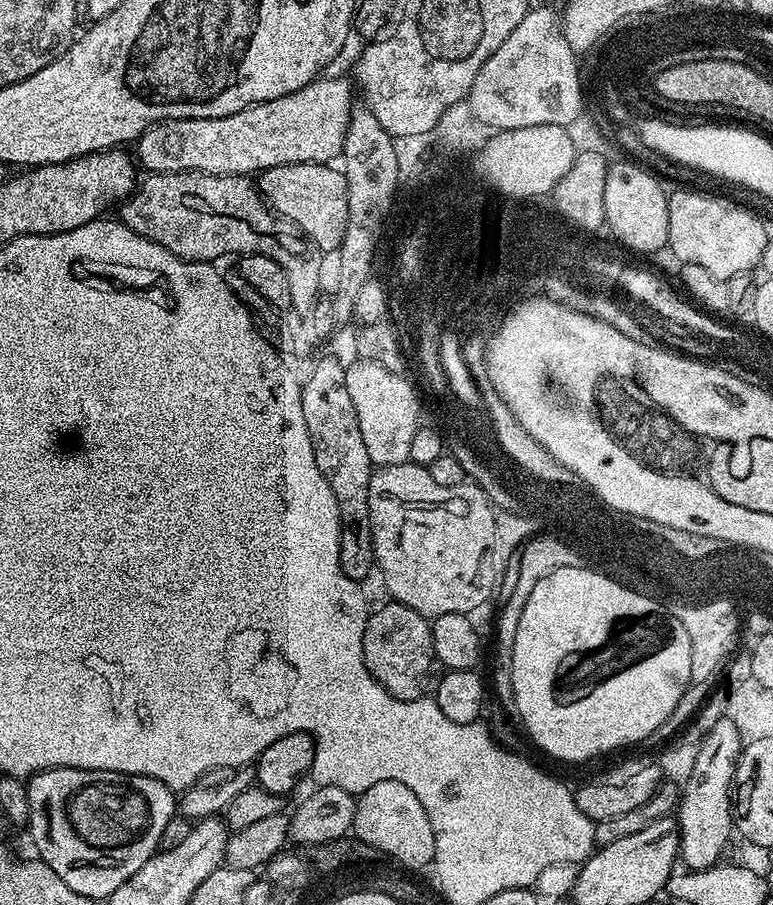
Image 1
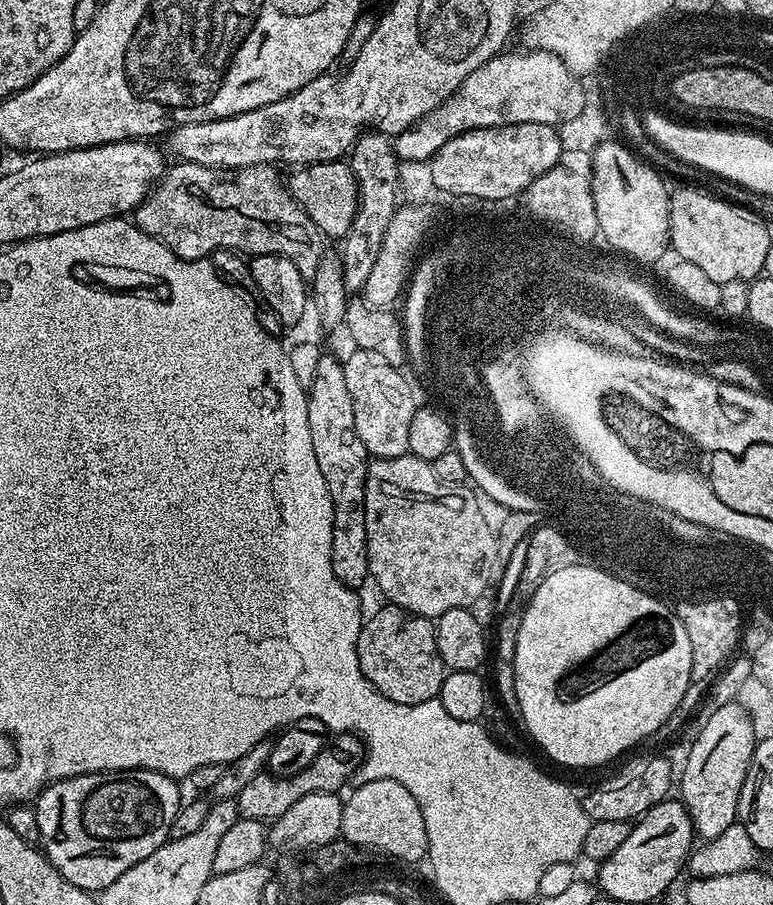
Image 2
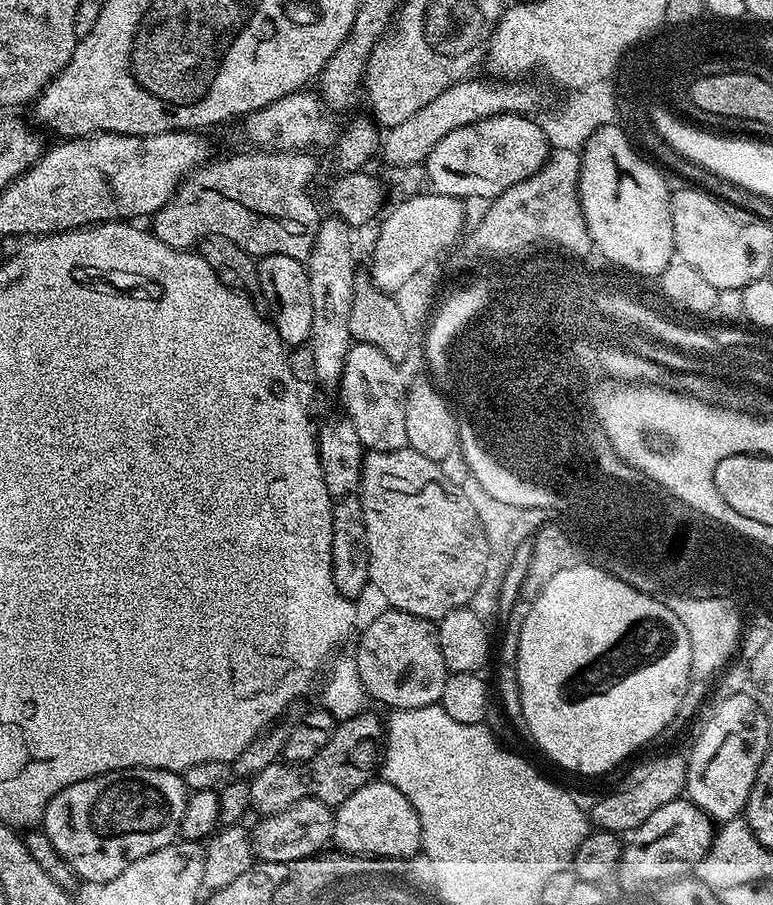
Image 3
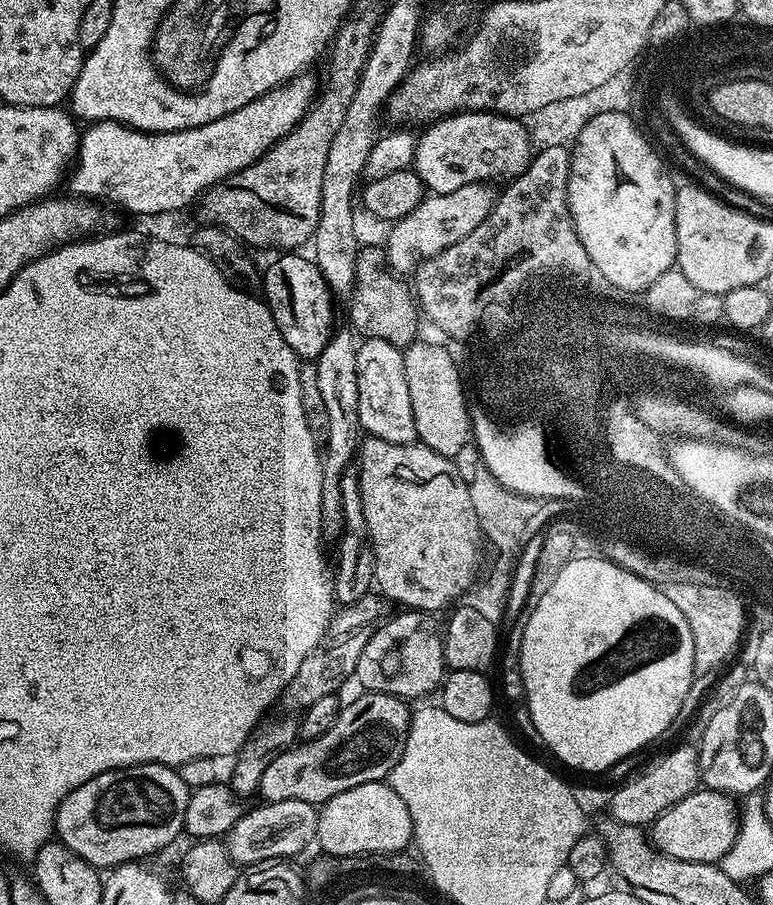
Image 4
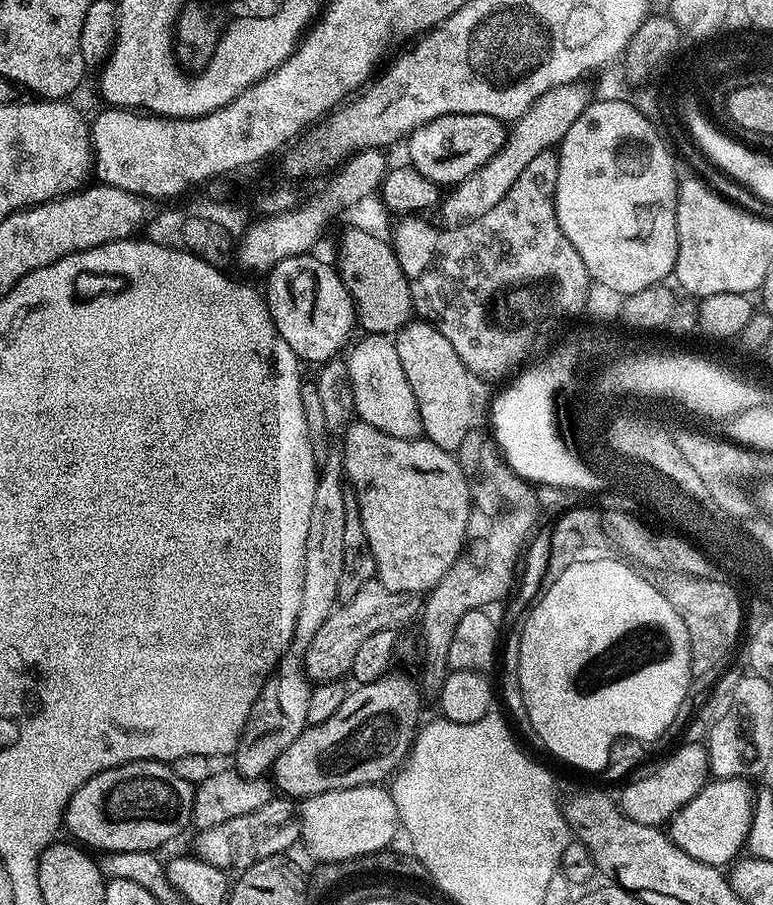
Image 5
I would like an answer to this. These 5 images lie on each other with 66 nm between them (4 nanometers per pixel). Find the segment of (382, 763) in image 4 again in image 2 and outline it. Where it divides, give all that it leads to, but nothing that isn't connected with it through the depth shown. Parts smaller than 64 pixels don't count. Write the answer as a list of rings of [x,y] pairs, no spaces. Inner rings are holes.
[[[340,734],[335,737],[336,740],[329,743],[314,758],[314,762],[306,770],[302,770],[293,776],[274,776],[271,772],[265,770],[259,772],[250,782],[250,786],[245,786],[236,796],[235,802],[240,811],[241,817],[246,820],[263,820],[271,822],[286,814],[298,798],[302,798],[311,792],[335,792],[341,791],[340,787],[349,779],[353,779],[354,773],[360,767],[362,759],[362,748],[351,735]]]

